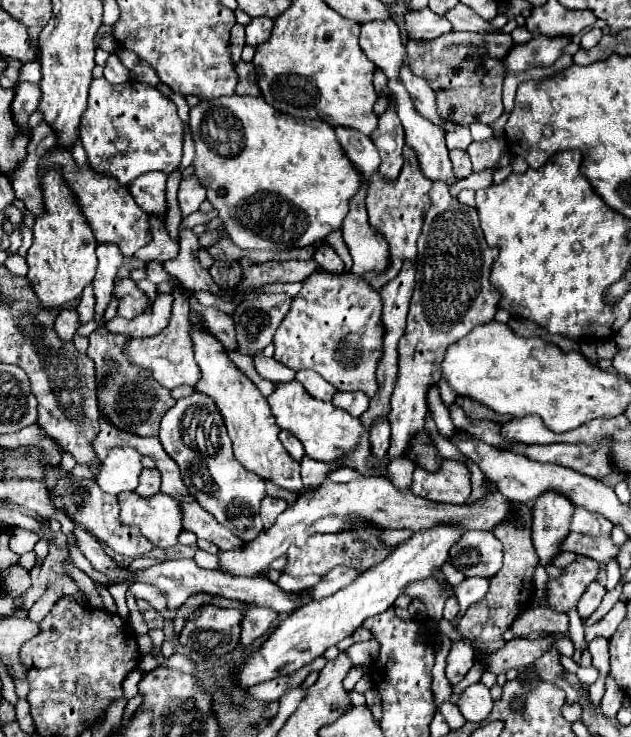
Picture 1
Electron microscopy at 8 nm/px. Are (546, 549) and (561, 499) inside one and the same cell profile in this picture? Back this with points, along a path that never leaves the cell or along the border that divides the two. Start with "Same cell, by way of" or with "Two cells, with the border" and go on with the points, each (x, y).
Same cell, by way of (557, 534)

